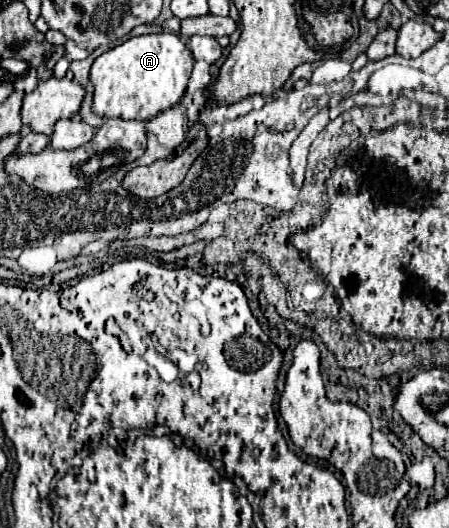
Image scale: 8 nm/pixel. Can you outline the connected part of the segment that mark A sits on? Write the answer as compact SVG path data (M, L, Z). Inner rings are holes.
M177 34L135 36L101 54L91 66L91 82L95 86L93 112L105 118L151 120L173 108L185 94L193 70L193 54Z

